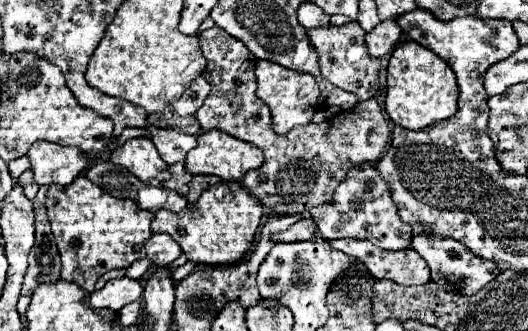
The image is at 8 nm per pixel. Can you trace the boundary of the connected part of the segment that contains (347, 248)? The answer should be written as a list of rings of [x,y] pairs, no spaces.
[[[355,238],[331,240],[331,246],[349,256],[355,256],[379,280],[387,278],[387,280],[395,280],[397,284],[419,286],[431,279],[427,262],[413,248],[387,252],[387,250],[375,248],[371,242],[355,240]]]

